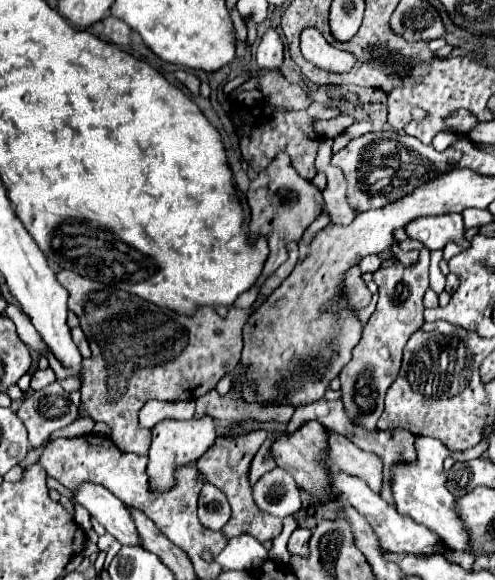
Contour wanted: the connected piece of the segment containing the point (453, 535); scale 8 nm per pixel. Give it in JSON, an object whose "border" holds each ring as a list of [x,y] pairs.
{"border":[[[417,438],[417,462],[413,466],[401,466],[401,470],[393,470],[393,496],[401,514],[409,514],[415,522],[437,530],[437,534],[441,534],[451,548],[467,550],[469,530],[457,512],[457,498],[445,486],[447,476],[443,472],[443,460],[447,456],[451,456],[451,452],[445,450],[441,442],[433,438]]]}

